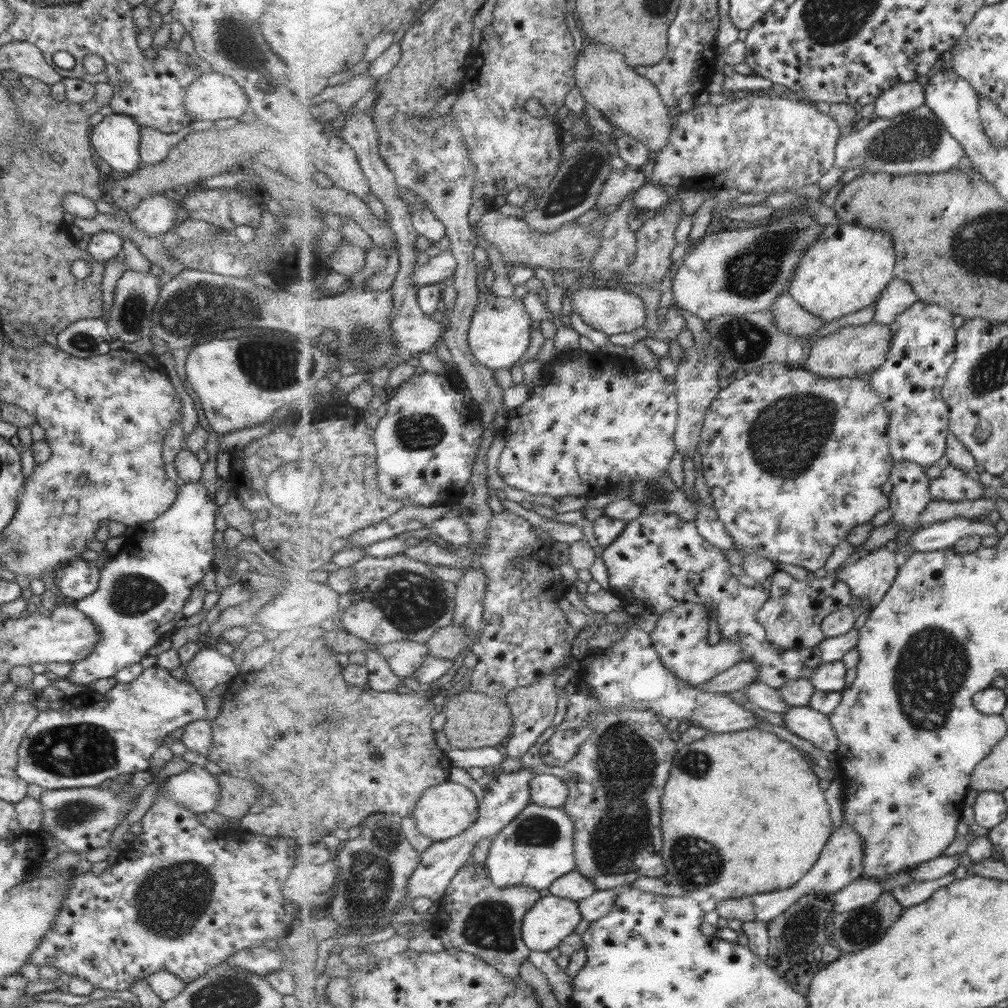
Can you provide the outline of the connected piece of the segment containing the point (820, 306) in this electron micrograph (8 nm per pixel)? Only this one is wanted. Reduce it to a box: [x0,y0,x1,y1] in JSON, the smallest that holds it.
[789,222,897,322]

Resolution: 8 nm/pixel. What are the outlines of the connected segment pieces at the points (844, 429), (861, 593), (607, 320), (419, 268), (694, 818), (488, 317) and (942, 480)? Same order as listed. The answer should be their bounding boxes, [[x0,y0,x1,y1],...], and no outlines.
[[698,363,895,571],[836,541,902,608],[570,286,647,335],[412,252,458,288],[662,728,834,901],[468,293,532,370],[930,466,987,501]]

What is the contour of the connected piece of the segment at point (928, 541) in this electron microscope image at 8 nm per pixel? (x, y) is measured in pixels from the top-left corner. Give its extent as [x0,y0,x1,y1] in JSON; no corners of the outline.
[909,517,998,552]

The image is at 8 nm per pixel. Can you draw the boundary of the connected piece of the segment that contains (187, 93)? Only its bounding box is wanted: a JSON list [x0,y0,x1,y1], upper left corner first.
[184,73,248,120]

